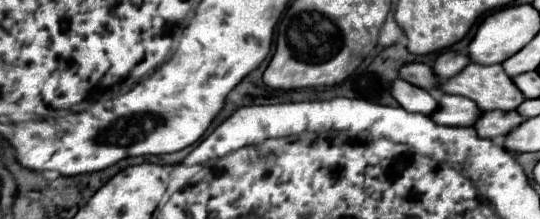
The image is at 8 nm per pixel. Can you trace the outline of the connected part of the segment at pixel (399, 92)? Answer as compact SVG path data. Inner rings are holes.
M396 78L390 86L390 94L394 96L394 100L408 112L420 112L420 114L430 114L436 110L438 102L432 94L428 94L426 90L418 88L418 86L410 86L410 82Z

